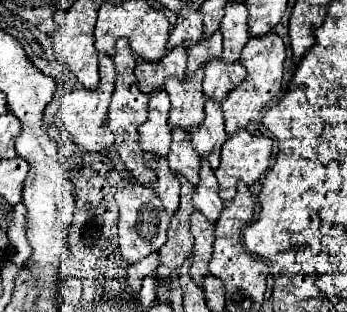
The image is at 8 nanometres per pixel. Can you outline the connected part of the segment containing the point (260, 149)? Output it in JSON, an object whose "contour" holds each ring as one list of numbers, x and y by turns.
{"contour":[[246,130,230,136,222,146,220,166,214,172,220,184,220,198,232,200,236,194,236,182,242,180,248,186,268,170,272,154,272,138,252,136]]}

